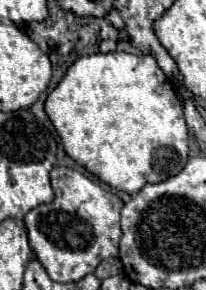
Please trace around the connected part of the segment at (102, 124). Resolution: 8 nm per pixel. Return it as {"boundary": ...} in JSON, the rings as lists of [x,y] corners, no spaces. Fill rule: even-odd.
{"boundary":[[[114,51],[80,57],[76,65],[70,65],[60,85],[48,95],[44,109],[62,139],[66,155],[118,191],[138,193],[146,183],[160,183],[180,173],[188,161],[188,127],[182,115],[182,101],[176,97],[152,55]]]}

